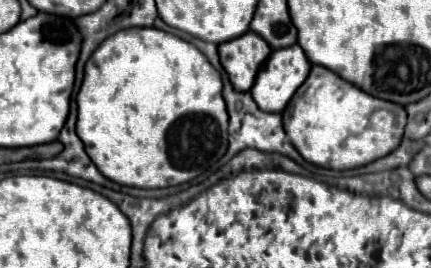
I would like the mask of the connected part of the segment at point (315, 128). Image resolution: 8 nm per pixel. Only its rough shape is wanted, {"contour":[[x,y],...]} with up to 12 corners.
{"contour":[[324,66],[282,112],[304,160],[390,154],[406,112]]}

